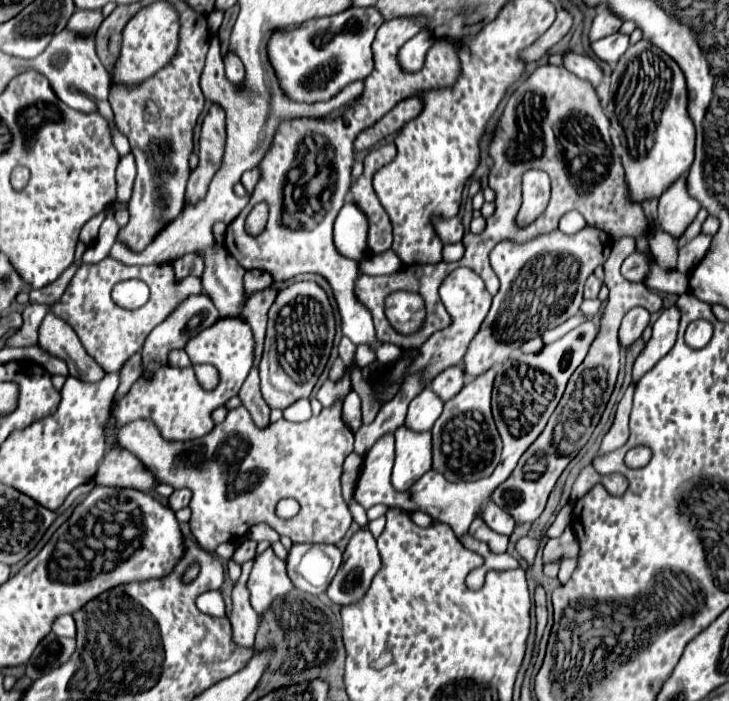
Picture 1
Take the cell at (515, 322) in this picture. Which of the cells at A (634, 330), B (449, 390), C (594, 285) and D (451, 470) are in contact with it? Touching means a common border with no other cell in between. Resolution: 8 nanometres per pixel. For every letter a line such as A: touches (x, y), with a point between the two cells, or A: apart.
A: apart
B: touches (463, 371)
C: touches (584, 285)
D: touches (482, 373)

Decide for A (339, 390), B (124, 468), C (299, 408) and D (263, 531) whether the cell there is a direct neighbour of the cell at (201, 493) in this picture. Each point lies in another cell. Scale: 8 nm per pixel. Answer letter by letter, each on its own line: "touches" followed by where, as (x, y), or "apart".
A: touches (332, 405)
B: touches (141, 461)
C: touches (295, 421)
D: touches (266, 524)

